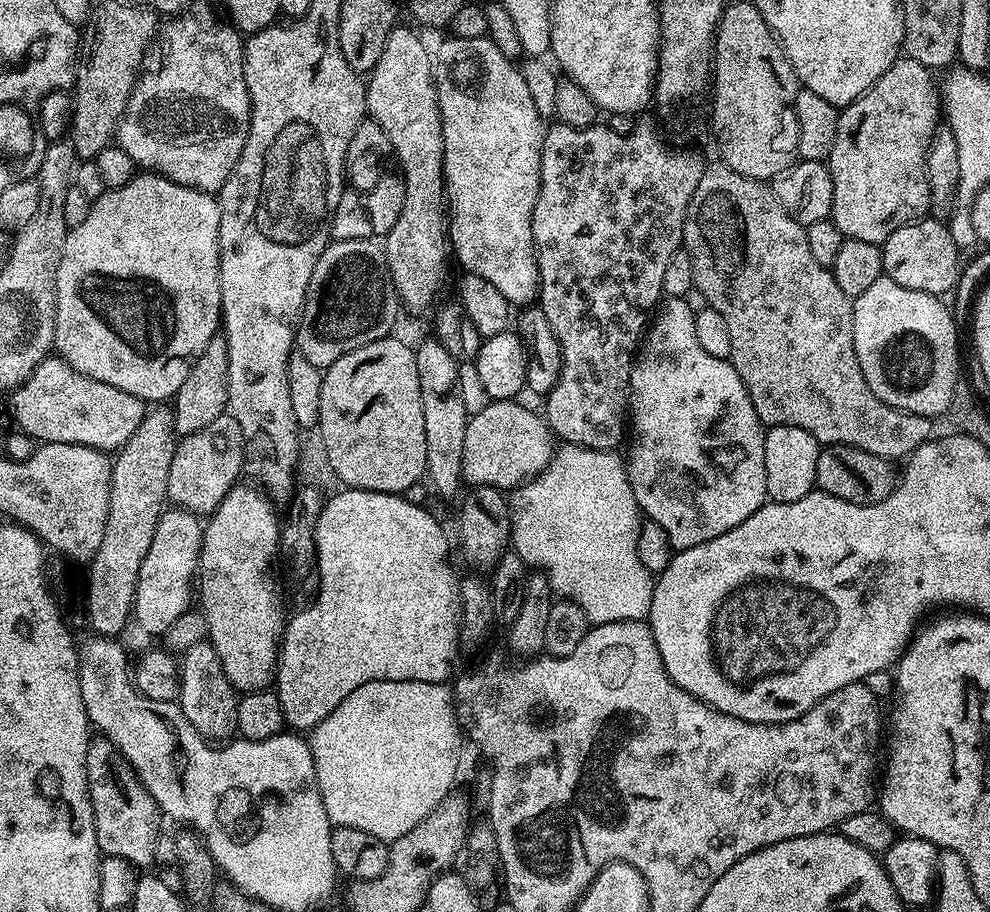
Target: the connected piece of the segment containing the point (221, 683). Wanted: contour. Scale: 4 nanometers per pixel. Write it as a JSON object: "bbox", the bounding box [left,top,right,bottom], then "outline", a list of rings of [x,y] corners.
{"bbox":[178,643,238,742],"outline":[[[211,643],[190,646],[182,653],[178,703],[190,726],[209,742],[227,742],[237,735],[238,693],[222,670],[222,662]]]}

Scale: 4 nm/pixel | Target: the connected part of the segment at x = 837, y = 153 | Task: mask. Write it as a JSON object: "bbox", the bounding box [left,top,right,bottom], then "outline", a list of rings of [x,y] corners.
{"bbox":[827,58,942,245],"outline":[[[907,58],[895,60],[853,104],[843,109],[838,118],[838,138],[834,138],[834,150],[827,158],[828,169],[834,182],[834,202],[830,219],[845,238],[862,239],[883,245],[894,230],[912,224],[929,215],[932,208],[928,185],[928,147],[942,120],[942,92],[933,69]]]}

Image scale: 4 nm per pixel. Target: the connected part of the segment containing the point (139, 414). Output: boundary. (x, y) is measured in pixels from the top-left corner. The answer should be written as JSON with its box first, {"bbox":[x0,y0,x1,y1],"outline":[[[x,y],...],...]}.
{"bbox":[11,358,146,450],"outline":[[[49,358],[43,360],[30,375],[25,378],[16,389],[11,393],[12,396],[12,412],[16,415],[15,427],[19,431],[25,432],[27,436],[31,436],[33,441],[48,443],[74,443],[81,444],[84,447],[92,447],[101,450],[119,450],[123,448],[125,442],[134,434],[134,430],[138,430],[138,426],[142,423],[146,415],[145,401],[138,399],[134,394],[126,394],[126,390],[118,390],[118,386],[110,386],[106,382],[98,382],[94,378],[90,378],[86,374],[78,374],[78,370],[71,368],[66,361],[59,358]]]}

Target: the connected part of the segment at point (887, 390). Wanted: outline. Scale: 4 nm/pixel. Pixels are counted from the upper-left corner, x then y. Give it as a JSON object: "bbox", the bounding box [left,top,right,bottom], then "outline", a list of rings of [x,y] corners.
{"bbox":[852,275,960,418],"outline":[[[881,275],[876,282],[871,283],[862,295],[853,299],[852,317],[854,318],[854,350],[858,354],[858,366],[862,366],[862,374],[866,378],[866,382],[870,386],[870,390],[874,390],[874,394],[878,398],[882,398],[882,402],[886,402],[890,406],[894,406],[903,412],[910,414],[918,414],[919,416],[927,416],[929,418],[937,418],[949,411],[952,407],[952,395],[956,389],[960,376],[960,344],[956,341],[956,324],[952,321],[952,312],[944,305],[945,301],[938,296],[930,294],[922,294],[918,290],[906,290],[906,286],[898,286],[898,282],[894,282],[890,277]]]}

